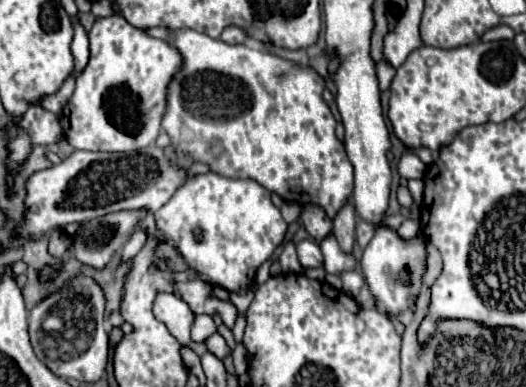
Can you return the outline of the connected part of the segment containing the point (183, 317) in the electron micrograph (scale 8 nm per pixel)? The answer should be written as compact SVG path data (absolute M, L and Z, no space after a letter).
M157 295L153 313L159 321L163 321L169 331L177 337L181 345L189 345L197 355L203 355L207 351L205 343L193 343L189 337L189 329L193 323L193 311L185 301L181 301L175 295Z

